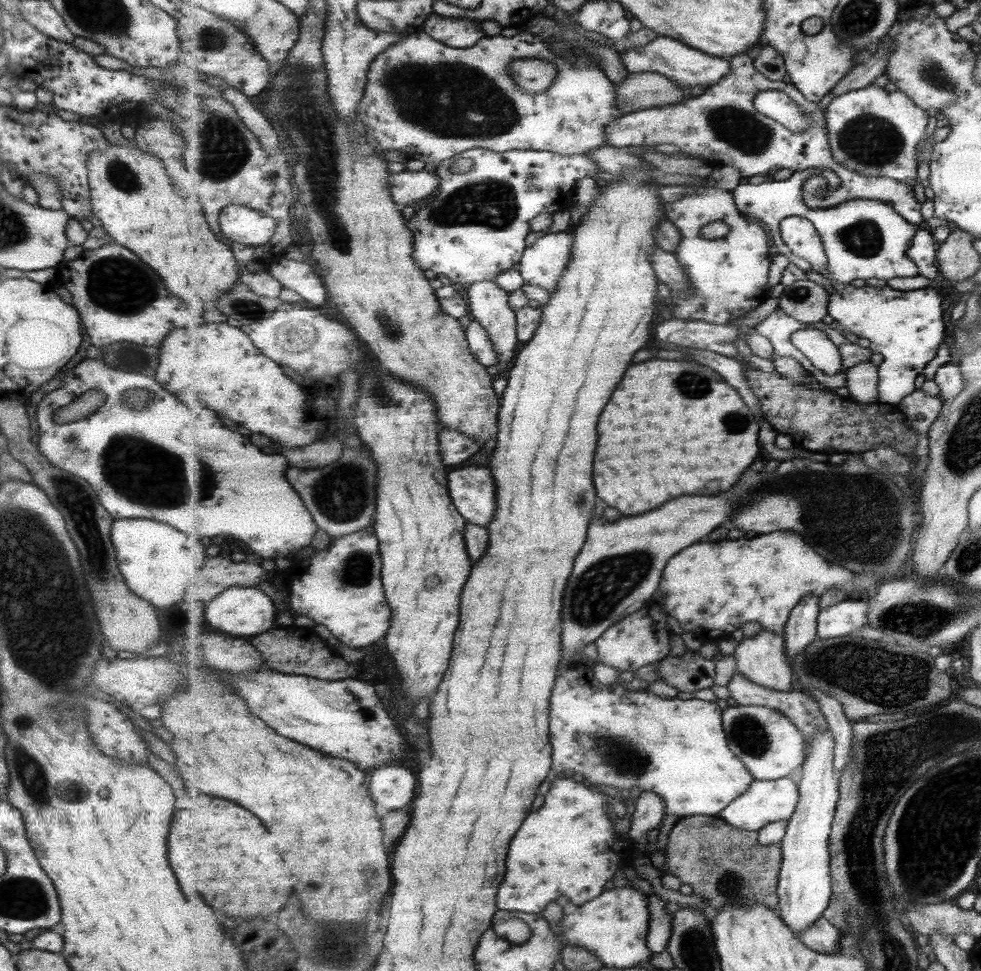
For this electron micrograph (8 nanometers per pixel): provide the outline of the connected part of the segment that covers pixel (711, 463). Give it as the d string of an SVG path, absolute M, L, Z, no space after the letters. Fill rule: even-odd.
M647 360L631 366L623 384L615 390L611 404L607 404L607 412L600 414L597 422L599 445L595 450L595 486L599 488L599 496L625 516L635 516L655 510L655 504L661 506L683 494L715 496L727 492L741 480L741 474L761 452L758 419L749 408L741 393L727 384L723 376L697 362ZM647 428L657 430L661 438L653 436L649 442L641 444L639 436Z

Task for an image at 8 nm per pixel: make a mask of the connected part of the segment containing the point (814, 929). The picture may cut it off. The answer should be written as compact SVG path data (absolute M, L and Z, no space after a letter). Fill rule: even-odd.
M824 916L797 934L808 947L822 953L838 953L842 936L843 932Z

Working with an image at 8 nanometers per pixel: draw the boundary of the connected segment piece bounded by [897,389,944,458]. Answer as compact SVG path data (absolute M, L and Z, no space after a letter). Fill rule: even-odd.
M917 389L900 402L900 411L905 414L908 425L918 434L918 443L914 456L929 456L930 428L939 418L944 400L941 397L929 396L926 392Z

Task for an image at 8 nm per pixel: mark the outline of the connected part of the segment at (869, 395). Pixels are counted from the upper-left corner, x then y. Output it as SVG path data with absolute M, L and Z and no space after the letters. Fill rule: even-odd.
M870 361L862 362L847 371L847 386L850 398L863 404L880 400L879 367Z

